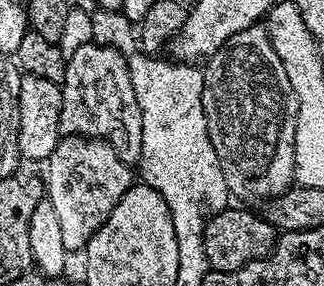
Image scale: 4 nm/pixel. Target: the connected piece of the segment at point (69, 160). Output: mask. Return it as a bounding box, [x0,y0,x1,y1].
[44,136,131,253]

